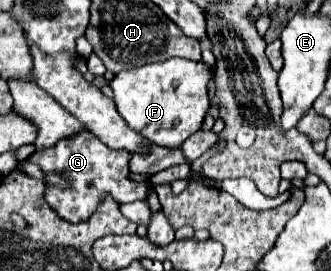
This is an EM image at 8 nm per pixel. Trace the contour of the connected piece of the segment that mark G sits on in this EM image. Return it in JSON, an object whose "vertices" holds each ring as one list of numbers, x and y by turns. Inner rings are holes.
{"vertices":[[84,129,78,131,78,135,70,135,70,139,62,139,62,143,56,143,54,147,46,147,46,151,32,153,28,159,24,159,24,163,36,163,44,171,44,197,52,211,56,211,58,217,66,219,68,223,82,223,94,215,106,195,112,195,112,199,120,205,138,199,144,201,148,197,152,185,130,179,130,157,130,151,112,151,100,143,96,135]]}

